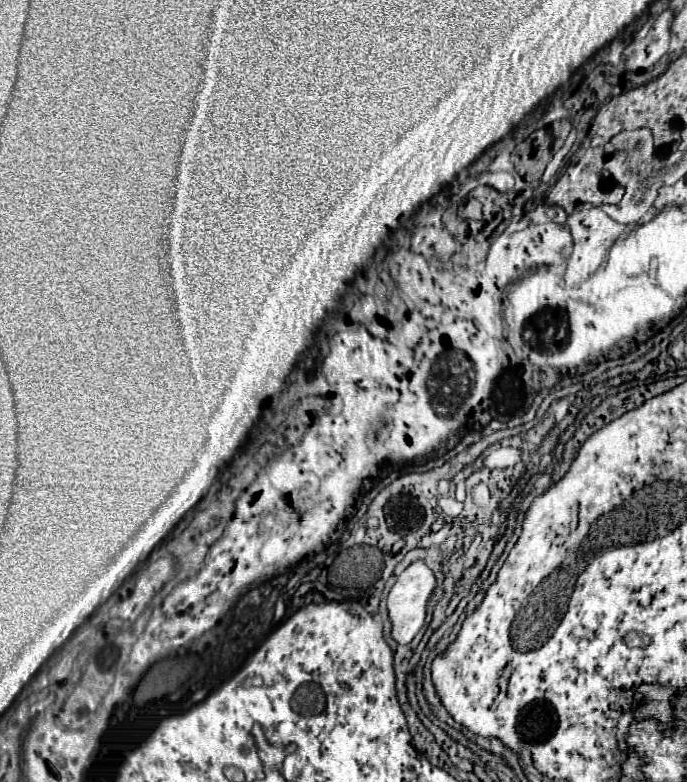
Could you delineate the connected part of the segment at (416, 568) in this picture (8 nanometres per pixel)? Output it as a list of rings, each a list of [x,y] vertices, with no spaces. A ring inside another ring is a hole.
[[[412,563],[394,583],[390,595],[388,595],[388,615],[392,621],[392,639],[398,645],[408,645],[414,635],[420,631],[420,627],[424,625],[424,617],[426,617],[426,603],[428,597],[432,595],[432,589],[436,585],[436,579],[432,575],[432,571],[424,565],[424,563]]]

